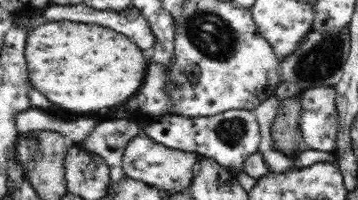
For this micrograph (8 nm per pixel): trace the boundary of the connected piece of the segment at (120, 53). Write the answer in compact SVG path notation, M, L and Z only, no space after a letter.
M48 21L31 29L25 45L29 81L65 111L99 111L131 99L147 73L143 50L127 36L102 25Z

